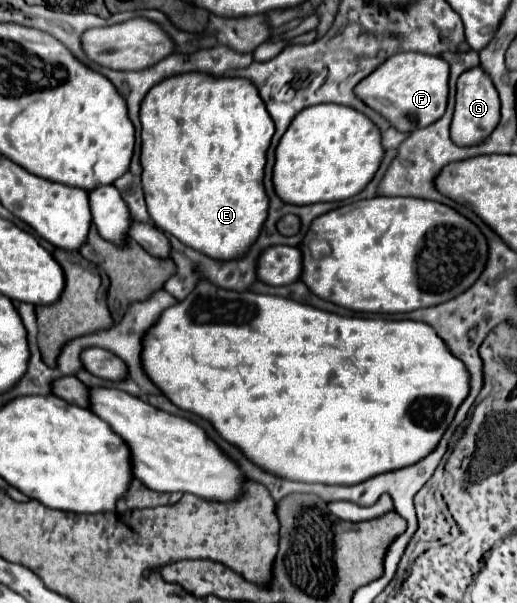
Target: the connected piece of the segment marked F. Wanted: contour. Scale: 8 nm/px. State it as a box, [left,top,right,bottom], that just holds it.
[357,54,449,132]

